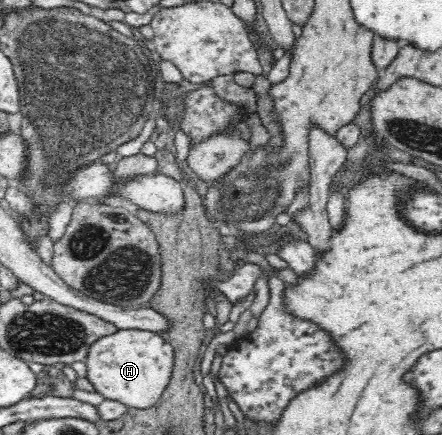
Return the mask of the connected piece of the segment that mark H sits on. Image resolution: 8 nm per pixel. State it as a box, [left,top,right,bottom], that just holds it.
[86,329,174,409]

